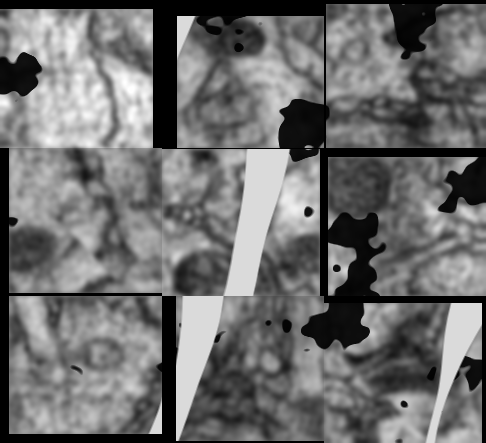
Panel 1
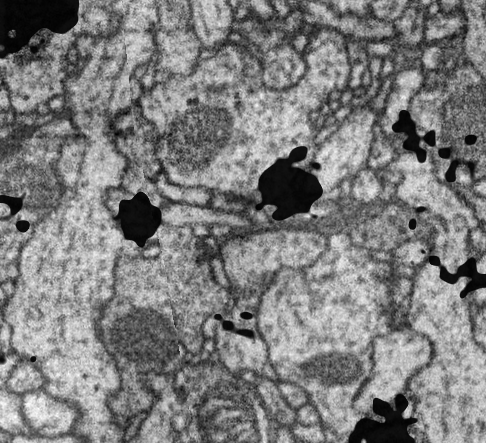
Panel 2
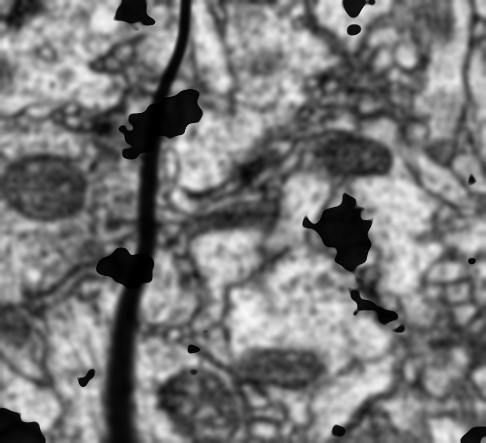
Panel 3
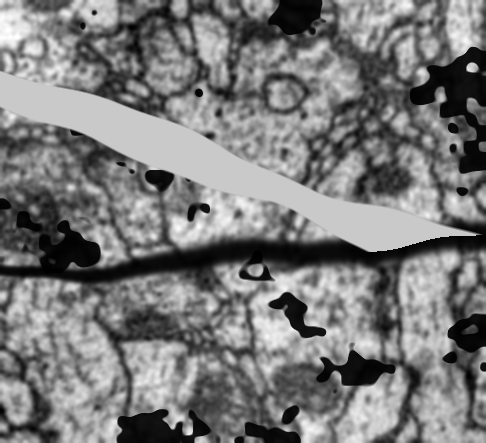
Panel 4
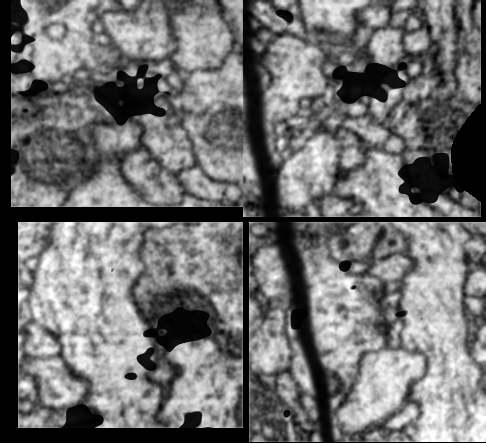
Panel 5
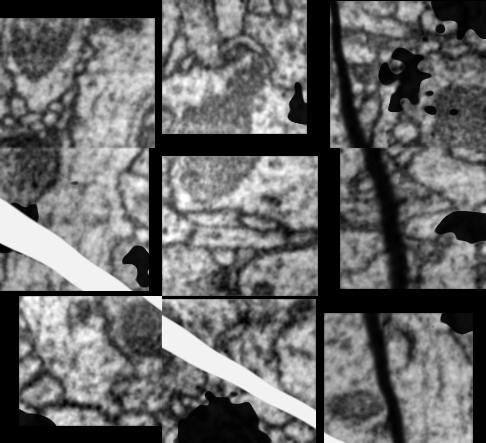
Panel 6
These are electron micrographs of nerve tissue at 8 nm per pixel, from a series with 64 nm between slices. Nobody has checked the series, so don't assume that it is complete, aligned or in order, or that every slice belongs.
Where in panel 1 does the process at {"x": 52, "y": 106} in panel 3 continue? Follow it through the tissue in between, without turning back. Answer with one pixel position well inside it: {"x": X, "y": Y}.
{"x": 346, "y": 106}

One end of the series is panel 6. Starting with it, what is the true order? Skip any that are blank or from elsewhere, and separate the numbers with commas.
6, 2, 5, 4, 1, 3

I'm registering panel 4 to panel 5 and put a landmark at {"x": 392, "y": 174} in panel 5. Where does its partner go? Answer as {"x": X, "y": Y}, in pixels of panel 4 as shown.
{"x": 426, "y": 177}

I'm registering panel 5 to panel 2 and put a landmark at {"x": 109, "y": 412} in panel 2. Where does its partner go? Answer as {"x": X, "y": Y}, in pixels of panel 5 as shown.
{"x": 139, "y": 383}

